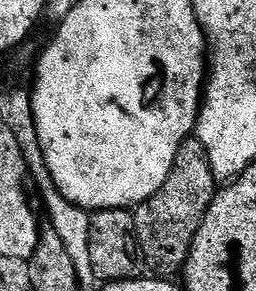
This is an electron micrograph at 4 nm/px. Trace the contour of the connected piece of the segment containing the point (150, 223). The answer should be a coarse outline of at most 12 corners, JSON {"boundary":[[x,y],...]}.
{"boundary":[[186,139],[167,181],[133,211],[157,273],[184,268],[213,200],[203,145]]}

